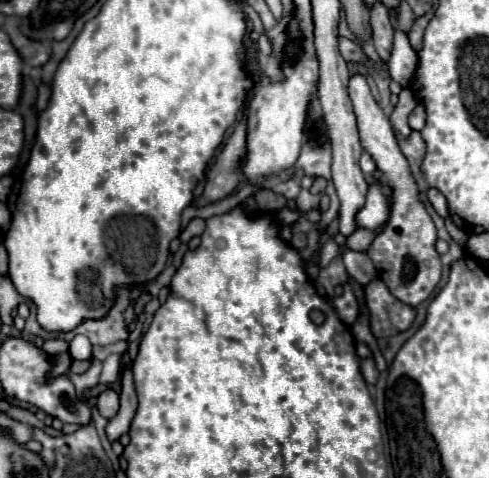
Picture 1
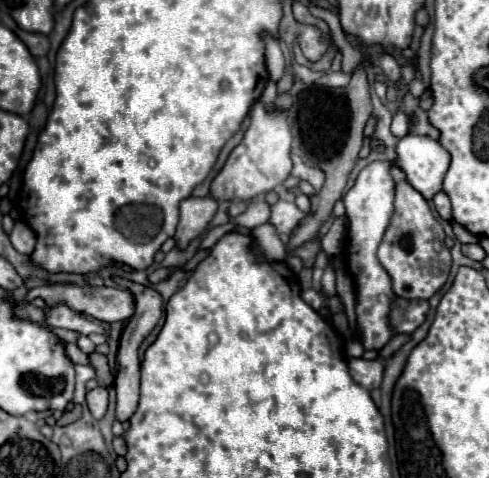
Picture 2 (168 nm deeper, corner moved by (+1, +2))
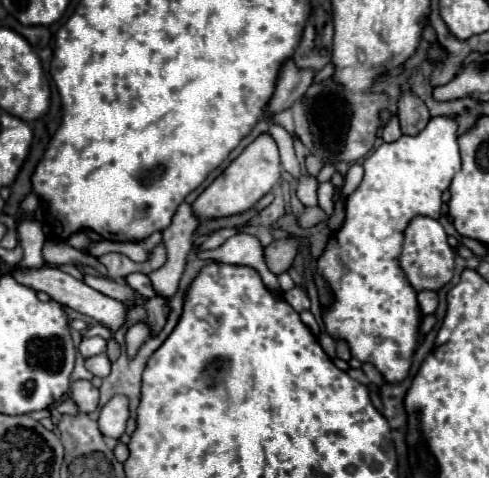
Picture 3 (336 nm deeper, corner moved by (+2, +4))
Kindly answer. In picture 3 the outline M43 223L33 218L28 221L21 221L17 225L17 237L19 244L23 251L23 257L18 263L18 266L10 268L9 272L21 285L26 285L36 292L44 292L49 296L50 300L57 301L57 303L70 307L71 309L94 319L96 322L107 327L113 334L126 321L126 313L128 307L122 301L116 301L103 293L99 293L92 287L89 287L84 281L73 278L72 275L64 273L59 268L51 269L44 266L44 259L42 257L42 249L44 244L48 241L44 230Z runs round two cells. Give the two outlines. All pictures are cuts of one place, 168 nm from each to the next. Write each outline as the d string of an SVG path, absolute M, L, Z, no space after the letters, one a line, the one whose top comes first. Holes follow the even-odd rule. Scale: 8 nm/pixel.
M33 218L28 221L21 221L17 225L17 237L23 251L23 257L18 263L18 267L40 268L44 267L42 249L48 241L44 230L43 223Z
M13 266L9 270L15 281L18 281L21 285L26 285L30 289L36 292L44 292L49 296L50 300L57 301L57 303L70 307L71 309L94 319L96 322L107 327L113 334L119 330L119 328L126 321L126 313L128 307L122 301L116 301L103 293L99 293L92 287L89 287L84 281L73 278L72 275L64 273L59 268L51 269L47 266L40 268L26 268Z

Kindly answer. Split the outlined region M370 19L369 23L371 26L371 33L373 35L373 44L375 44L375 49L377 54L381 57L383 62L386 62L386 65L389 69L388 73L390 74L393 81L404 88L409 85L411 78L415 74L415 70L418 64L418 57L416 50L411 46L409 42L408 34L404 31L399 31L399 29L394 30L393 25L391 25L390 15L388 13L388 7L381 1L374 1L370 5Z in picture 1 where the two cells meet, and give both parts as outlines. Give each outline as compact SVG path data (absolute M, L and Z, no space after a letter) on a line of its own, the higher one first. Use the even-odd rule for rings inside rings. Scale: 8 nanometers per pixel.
M374 1L369 8L373 44L375 44L375 49L381 60L387 62L391 56L394 39L394 29L388 13L389 8L381 1Z
M399 29L394 30L393 48L386 62L390 79L397 81L402 88L408 86L415 74L417 64L417 53L409 42L408 34Z

